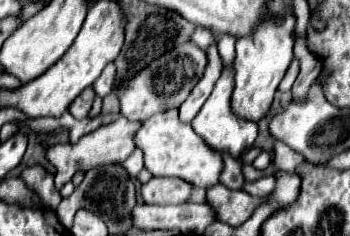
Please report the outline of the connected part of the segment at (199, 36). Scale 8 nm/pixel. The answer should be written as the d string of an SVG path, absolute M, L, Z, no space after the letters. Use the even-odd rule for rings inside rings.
M196 28L196 32L192 34L192 42L196 42L196 46L206 50L206 48L210 48L210 44L218 44L218 36L214 36L206 28Z

